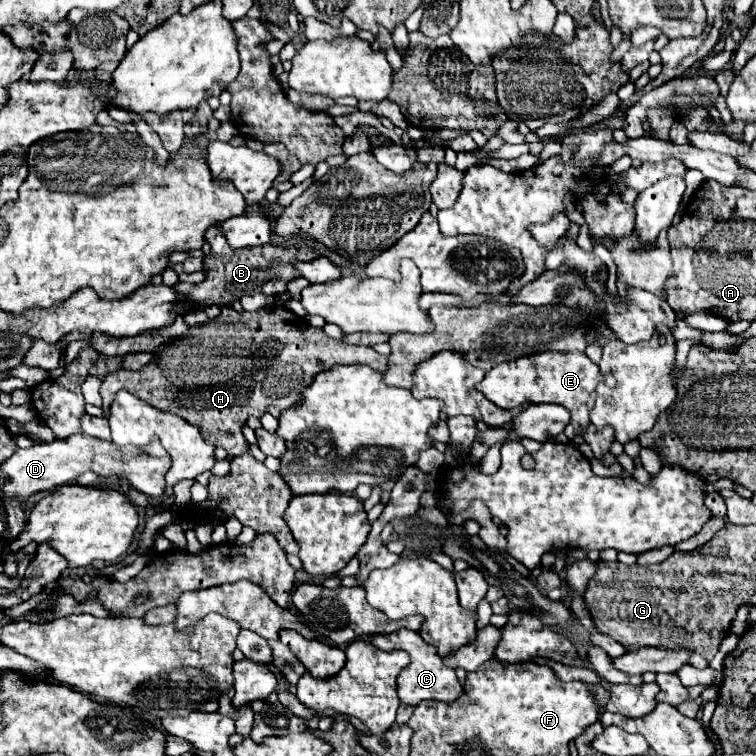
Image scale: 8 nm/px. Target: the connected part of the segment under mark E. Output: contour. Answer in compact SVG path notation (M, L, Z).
M539 352L533 356L523 356L519 360L509 360L495 366L485 378L477 384L477 390L483 392L499 408L519 408L525 404L561 404L571 412L571 418L579 426L589 424L589 410L597 398L597 384L601 380L599 366L593 364L583 352Z

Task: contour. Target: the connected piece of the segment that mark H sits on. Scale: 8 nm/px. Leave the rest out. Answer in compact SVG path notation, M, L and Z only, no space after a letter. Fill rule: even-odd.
M271 304L257 312L235 312L231 306L225 306L215 320L189 328L185 336L167 342L161 352L153 354L153 360L143 370L117 370L107 374L101 384L105 416L109 414L115 394L129 390L149 406L163 412L167 410L191 424L207 422L207 428L201 430L205 442L225 448L229 456L237 456L247 452L241 434L247 416L263 416L265 412L279 416L299 402L303 388L307 388L321 370L335 364L367 364L379 372L387 368L387 356L377 354L369 346L349 346L343 340L327 338L321 328L309 326L307 320L279 306L281 304ZM233 330L241 340L233 340ZM257 384L259 390L269 390L271 400L263 400L263 396L257 398ZM263 402L273 402L273 406L259 406Z

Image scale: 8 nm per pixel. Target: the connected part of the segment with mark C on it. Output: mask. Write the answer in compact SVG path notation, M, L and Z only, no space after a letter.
M401 628L393 634L385 634L385 636L371 636L371 644L377 646L379 650L405 650L409 656L411 656L411 662L405 670L401 670L401 674L397 676L397 692L399 692L399 698L403 704L411 704L411 706L417 706L421 700L441 700L441 702L451 702L455 700L463 688L455 676L455 670L453 668L447 668L441 660L441 656L437 656L435 648L425 644L421 640L421 636L413 630L407 630L407 628Z

